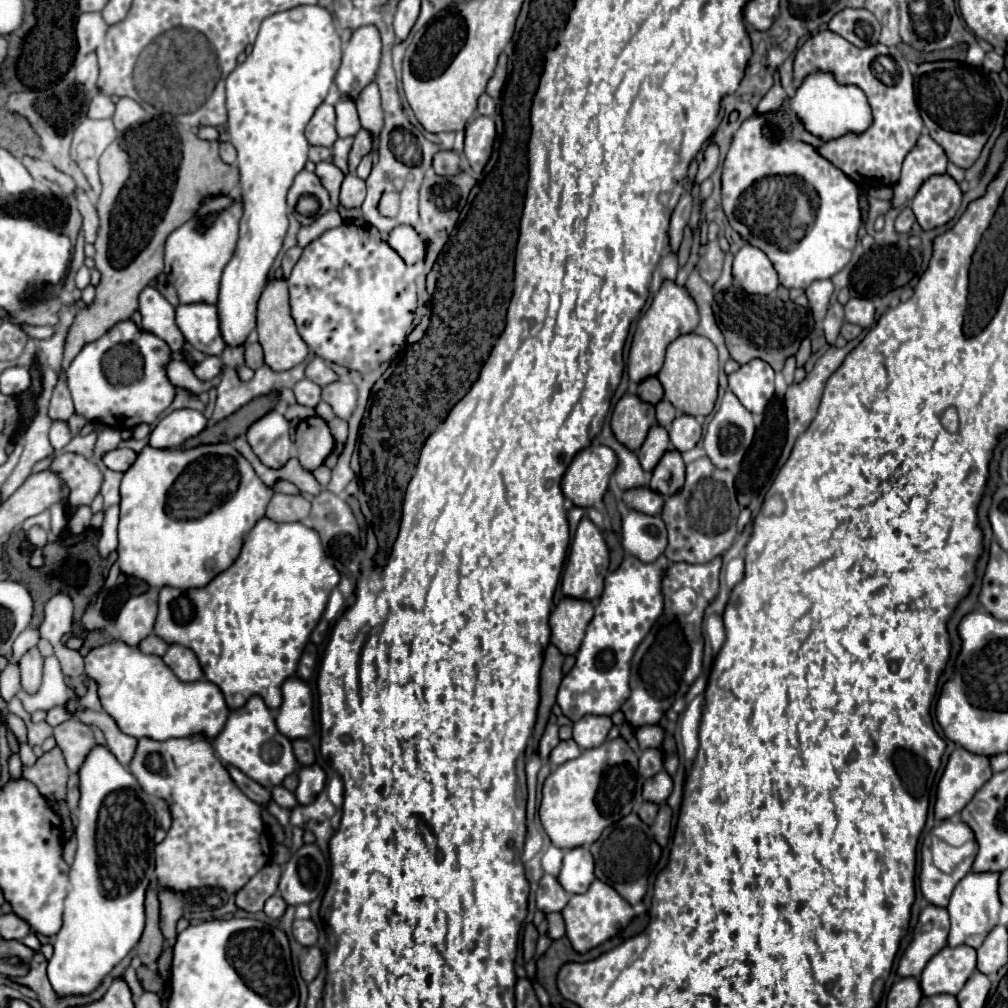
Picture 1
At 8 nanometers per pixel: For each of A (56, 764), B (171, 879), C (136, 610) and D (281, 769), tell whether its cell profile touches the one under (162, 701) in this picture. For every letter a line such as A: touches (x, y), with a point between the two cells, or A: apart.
A: apart
B: touches (176, 737)
C: touches (126, 643)
D: touches (222, 728)

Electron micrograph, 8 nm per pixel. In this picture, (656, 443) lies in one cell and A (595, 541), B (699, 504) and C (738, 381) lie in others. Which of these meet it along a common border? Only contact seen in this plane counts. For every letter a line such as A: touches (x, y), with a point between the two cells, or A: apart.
A: apart
B: apart
C: apart

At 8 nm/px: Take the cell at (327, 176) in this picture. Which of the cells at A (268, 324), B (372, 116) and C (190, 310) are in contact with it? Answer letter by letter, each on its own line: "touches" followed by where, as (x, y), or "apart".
A: apart
B: apart
C: apart

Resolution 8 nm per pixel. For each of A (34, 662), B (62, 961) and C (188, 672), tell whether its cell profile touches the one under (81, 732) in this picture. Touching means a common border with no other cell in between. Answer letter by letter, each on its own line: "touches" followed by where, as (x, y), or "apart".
A: apart
B: touches (86, 756)
C: apart

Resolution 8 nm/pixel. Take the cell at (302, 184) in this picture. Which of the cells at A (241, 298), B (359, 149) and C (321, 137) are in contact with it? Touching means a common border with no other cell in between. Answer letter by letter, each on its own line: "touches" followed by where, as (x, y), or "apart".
A: touches (290, 186)
B: apart
C: apart

